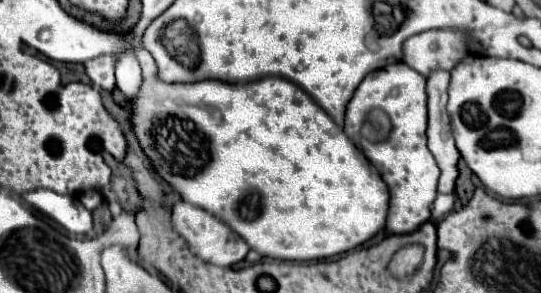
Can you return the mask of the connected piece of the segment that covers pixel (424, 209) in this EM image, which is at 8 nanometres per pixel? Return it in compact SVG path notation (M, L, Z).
M404 62L388 64L386 68L370 72L360 86L356 88L352 100L346 104L344 116L344 132L350 140L364 152L364 156L378 168L380 176L390 188L390 214L386 222L386 230L390 234L410 234L418 226L430 220L430 206L436 198L436 184L440 176L440 168L426 146L426 128L428 128L428 110L426 110L426 78L412 70Z

